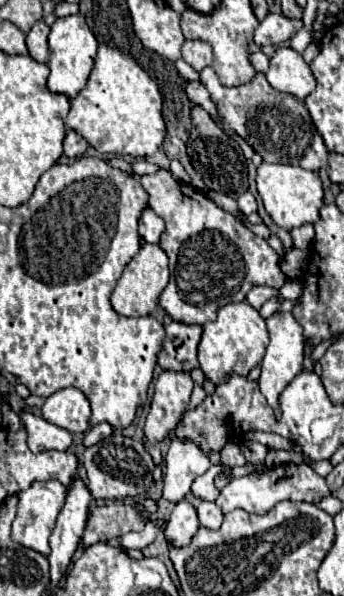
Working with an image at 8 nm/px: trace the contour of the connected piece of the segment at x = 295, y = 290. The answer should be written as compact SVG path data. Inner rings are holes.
M289 280L281 290L279 290L279 294L277 294L277 298L281 300L293 300L293 298L297 298L301 294L301 282L299 280Z

